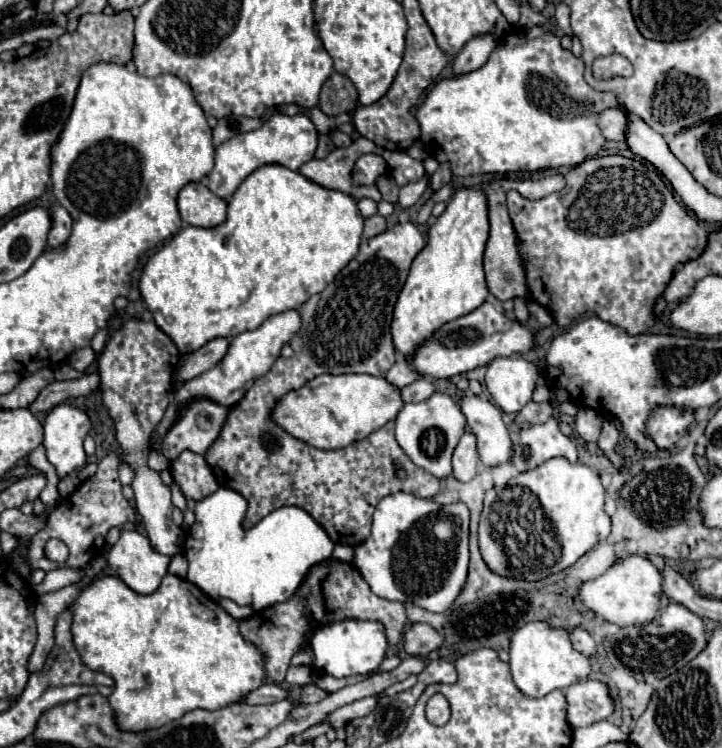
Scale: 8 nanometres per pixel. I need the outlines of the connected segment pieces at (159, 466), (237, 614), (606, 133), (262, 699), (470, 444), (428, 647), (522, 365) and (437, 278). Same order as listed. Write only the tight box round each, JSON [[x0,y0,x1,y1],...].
[[147,451,169,473],[219,599,253,621],[597,109,625,141],[243,683,289,705],[453,433,479,481],[403,623,443,655],[485,357,537,411],[391,189,489,359]]

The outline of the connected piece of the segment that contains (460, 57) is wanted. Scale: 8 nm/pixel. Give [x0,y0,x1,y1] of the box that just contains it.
[453,35,497,75]

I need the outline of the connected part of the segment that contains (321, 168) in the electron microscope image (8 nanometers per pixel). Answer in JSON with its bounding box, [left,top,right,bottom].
[299,137,383,201]

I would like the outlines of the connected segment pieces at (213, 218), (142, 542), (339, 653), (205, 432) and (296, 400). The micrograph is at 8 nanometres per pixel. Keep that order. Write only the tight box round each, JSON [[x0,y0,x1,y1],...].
[[179,183,227,227],[107,531,171,595],[311,619,387,677],[161,401,227,461],[271,375,403,449]]

